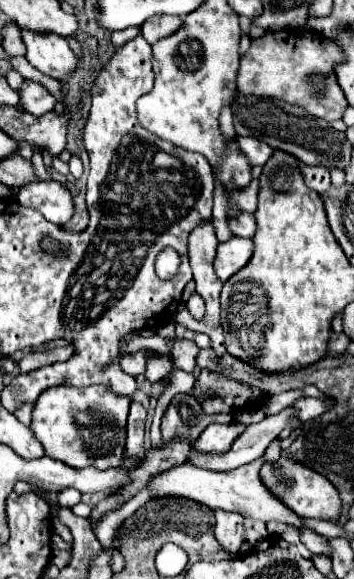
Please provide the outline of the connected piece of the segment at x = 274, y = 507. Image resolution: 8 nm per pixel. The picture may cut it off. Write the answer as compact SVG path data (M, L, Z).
M263 458L243 464L235 470L227 470L227 472L213 472L213 470L203 470L191 464L181 464L175 466L159 476L155 476L155 480L151 480L151 484L147 488L153 490L153 496L187 496L199 504L205 504L211 510L229 510L229 512L239 512L245 518L257 518L263 522L269 520L277 520L277 522L285 522L289 526L293 526L295 530L299 530L299 538L301 542L315 554L315 556L325 556L325 558L333 558L333 550L329 546L329 538L317 534L315 530L307 528L303 524L303 520L291 510L287 508L277 496L273 496L273 492L263 484L259 470L263 466Z

